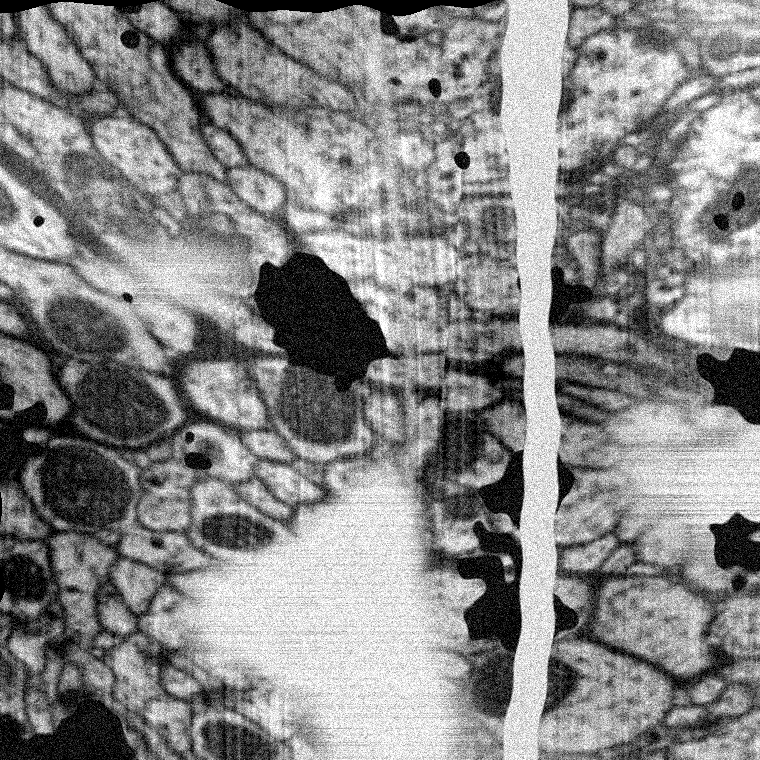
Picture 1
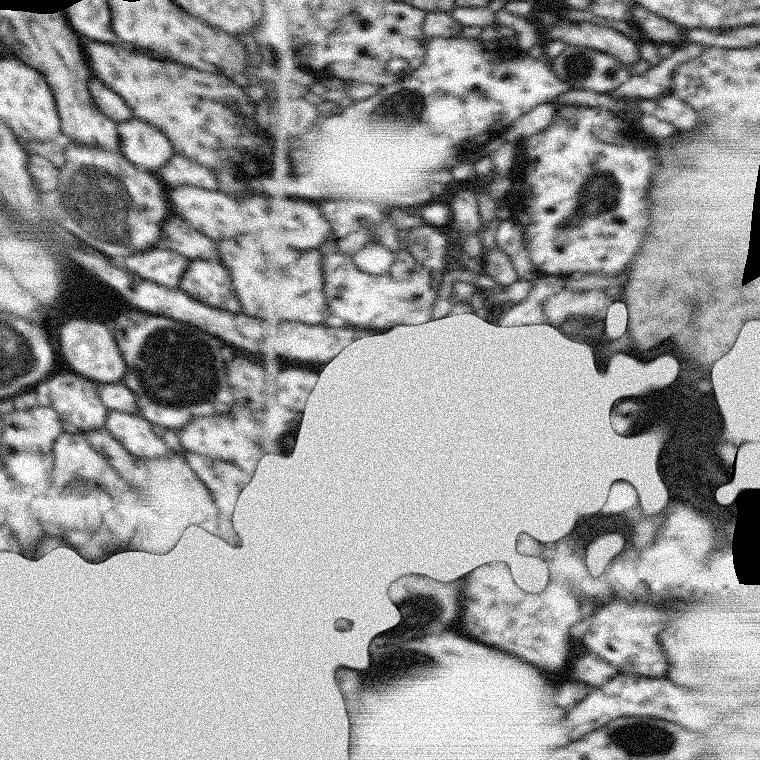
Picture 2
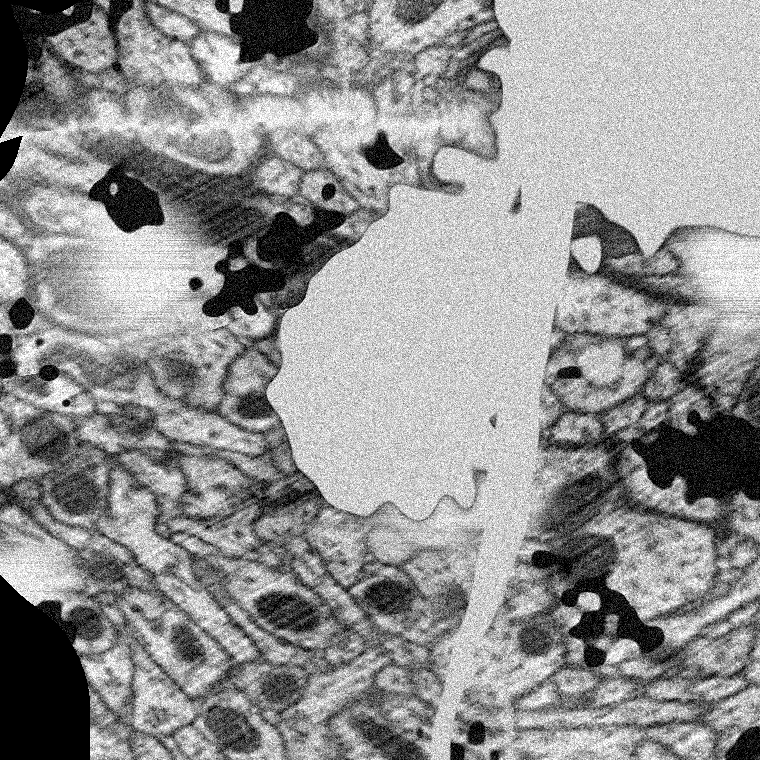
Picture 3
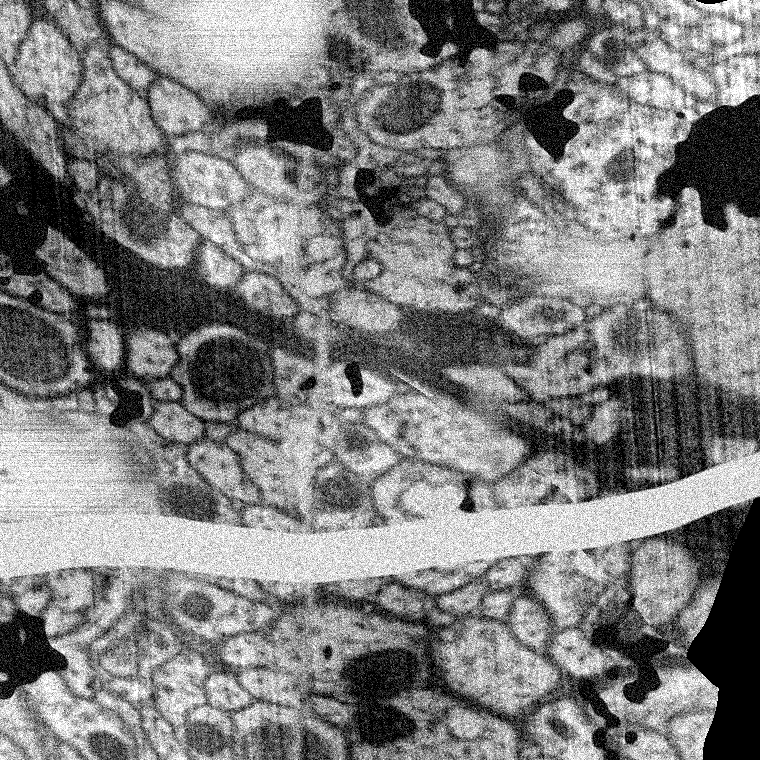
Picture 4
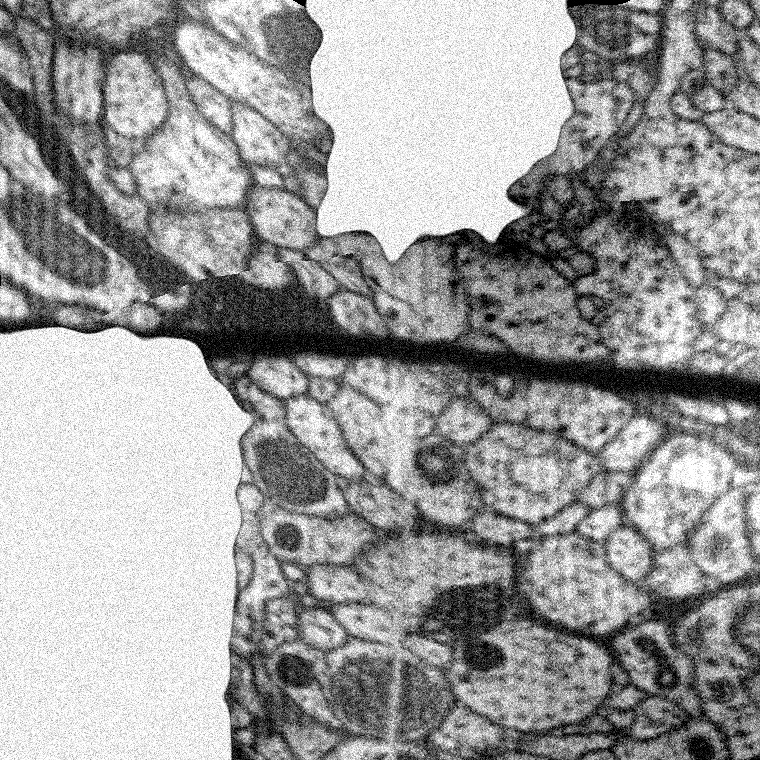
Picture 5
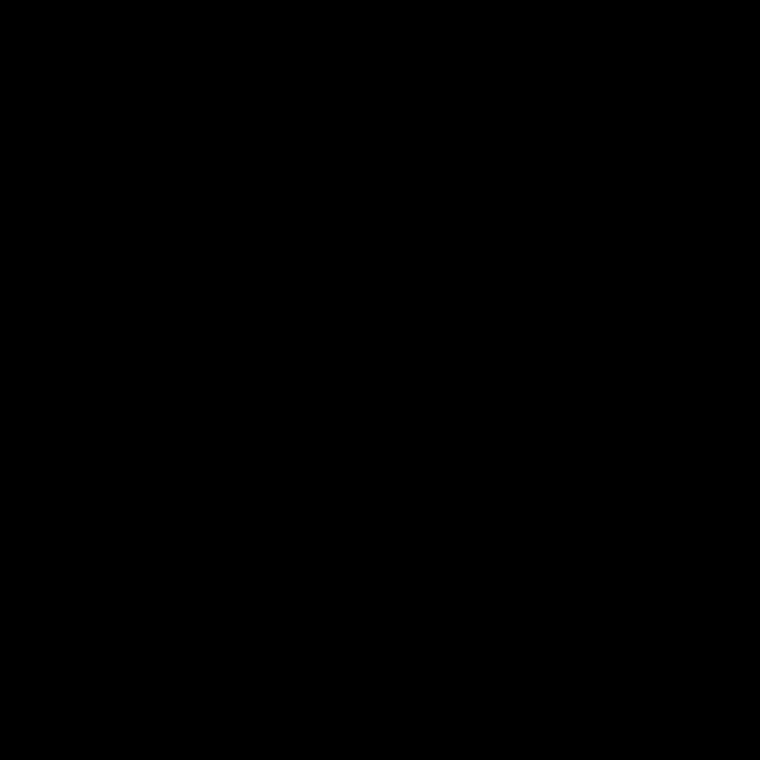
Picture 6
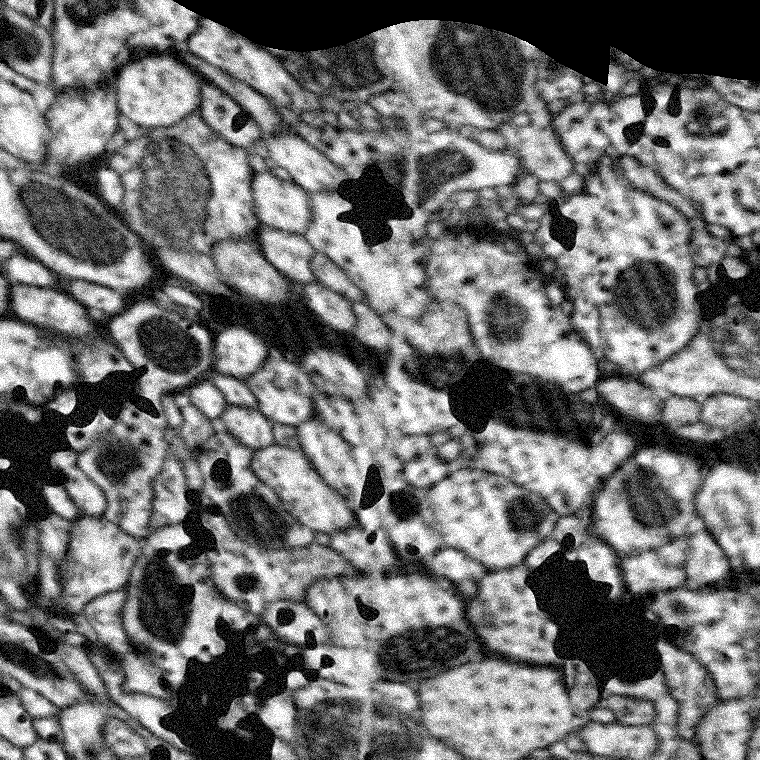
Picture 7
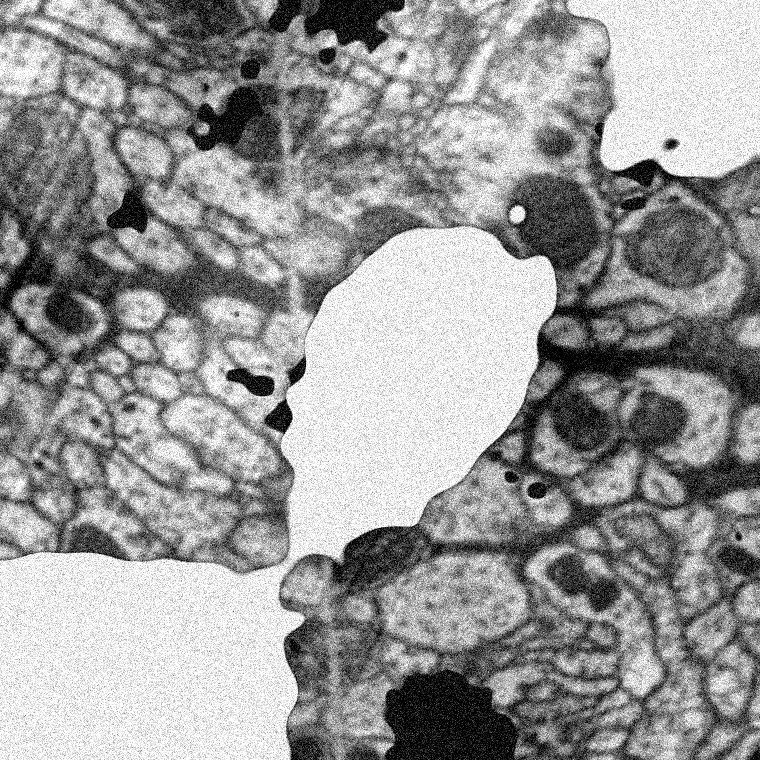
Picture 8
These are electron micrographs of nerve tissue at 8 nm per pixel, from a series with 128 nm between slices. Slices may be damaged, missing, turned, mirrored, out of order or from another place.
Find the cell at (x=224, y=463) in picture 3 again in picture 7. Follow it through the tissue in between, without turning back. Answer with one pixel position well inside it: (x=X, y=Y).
(x=99, y=560)

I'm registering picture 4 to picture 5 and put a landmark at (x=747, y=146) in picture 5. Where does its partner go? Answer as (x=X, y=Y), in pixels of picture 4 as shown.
(x=660, y=105)

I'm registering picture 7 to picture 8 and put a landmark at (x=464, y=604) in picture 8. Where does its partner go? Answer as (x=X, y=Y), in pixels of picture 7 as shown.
(x=503, y=708)

